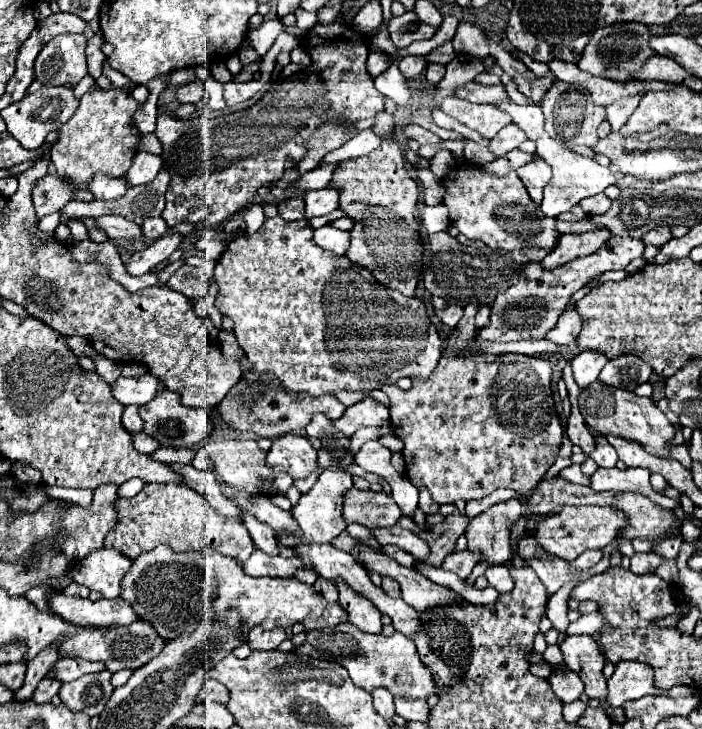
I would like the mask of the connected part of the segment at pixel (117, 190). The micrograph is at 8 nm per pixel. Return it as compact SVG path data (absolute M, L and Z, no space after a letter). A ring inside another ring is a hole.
M95 174L95 178L89 182L87 190L97 200L115 200L121 198L127 192L127 180L125 178L107 178L107 174Z

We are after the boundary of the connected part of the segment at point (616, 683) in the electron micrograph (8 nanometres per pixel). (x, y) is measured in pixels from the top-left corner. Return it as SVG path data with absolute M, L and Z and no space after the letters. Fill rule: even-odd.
M619 662L615 666L615 674L607 682L607 702L611 706L621 706L631 698L639 698L641 694L663 694L665 690L653 684L653 670L641 662Z

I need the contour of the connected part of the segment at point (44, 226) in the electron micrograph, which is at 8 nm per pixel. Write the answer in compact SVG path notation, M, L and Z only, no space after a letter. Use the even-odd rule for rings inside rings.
M51 214L51 216L45 216L39 220L39 230L41 232L47 232L47 234L53 234L55 228L59 226L59 214Z

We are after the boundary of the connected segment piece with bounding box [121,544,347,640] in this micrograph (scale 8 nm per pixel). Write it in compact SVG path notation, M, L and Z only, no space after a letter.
M163 544L133 560L131 570L123 578L121 598L131 604L139 618L151 622L165 640L193 632L205 618L221 616L227 616L227 622L233 628L239 620L243 620L239 628L243 632L249 632L257 624L265 630L273 630L277 626L291 628L293 624L303 622L307 630L313 630L319 628L317 622L329 626L347 622L347 612L337 602L327 602L321 594L297 578L251 578L243 572L237 560L215 550L173 552Z

